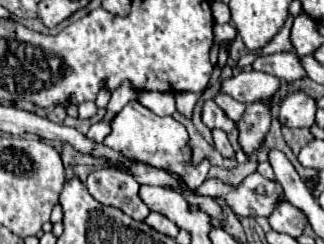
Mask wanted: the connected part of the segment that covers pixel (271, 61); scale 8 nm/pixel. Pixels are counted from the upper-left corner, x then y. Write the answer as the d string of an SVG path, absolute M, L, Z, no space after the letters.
M293 51L289 53L273 53L273 55L263 55L259 59L255 59L253 63L255 71L265 71L269 75L275 75L277 79L285 79L285 81L297 81L305 75L297 55Z

